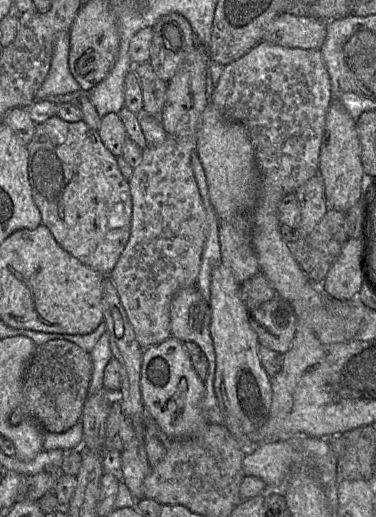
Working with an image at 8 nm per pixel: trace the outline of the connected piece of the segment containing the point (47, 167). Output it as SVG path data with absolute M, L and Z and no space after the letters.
M57 115L36 124L27 150L29 182L33 200L41 212L41 224L51 231L58 244L70 255L108 276L129 241L132 222L130 187L118 168L117 158L104 146L98 132L83 120L67 122Z

